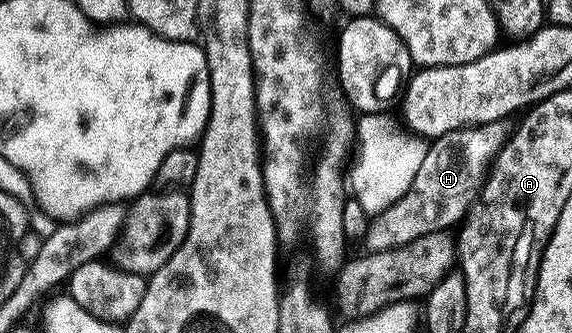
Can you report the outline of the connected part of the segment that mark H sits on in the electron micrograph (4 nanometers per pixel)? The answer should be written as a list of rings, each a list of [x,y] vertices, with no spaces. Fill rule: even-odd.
[[[500,122],[483,123],[479,127],[460,127],[432,140],[426,146],[423,165],[419,165],[419,173],[415,173],[415,181],[411,181],[407,193],[403,193],[399,201],[395,201],[387,209],[383,209],[378,215],[370,218],[369,228],[363,240],[363,246],[366,247],[364,250],[369,253],[391,251],[396,247],[405,247],[411,241],[415,241],[415,237],[456,228],[466,218],[469,208],[473,206],[475,196],[484,182],[493,158],[497,156],[497,152],[506,141],[507,127],[505,131],[505,126],[504,122]]]

